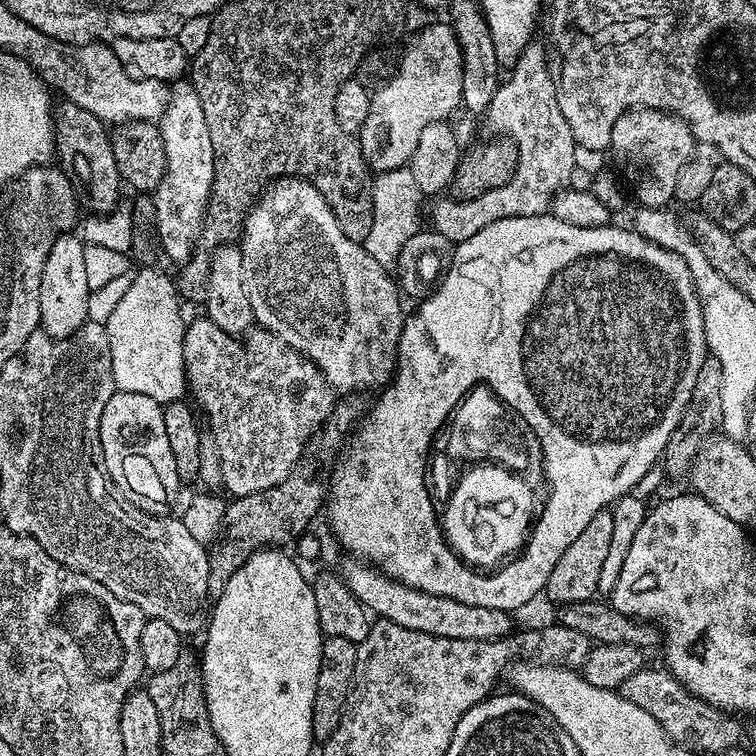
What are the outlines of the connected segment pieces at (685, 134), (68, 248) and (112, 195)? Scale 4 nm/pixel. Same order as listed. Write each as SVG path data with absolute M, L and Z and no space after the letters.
M651 108L628 109L611 131L608 150L617 173L632 188L641 207L663 209L676 195L678 173L696 146L692 129L683 120Z
M76 234L57 236L50 254L46 258L46 266L42 270L42 286L40 287L40 328L55 340L73 336L89 319L88 295L90 289L86 282L86 269L82 254L84 240Z
M69 100L57 103L54 108L54 156L60 159L59 167L69 177L84 183L88 200L93 206L91 209L95 213L108 213L115 208L120 196L117 189L121 188L122 181L114 162L112 138L103 120Z

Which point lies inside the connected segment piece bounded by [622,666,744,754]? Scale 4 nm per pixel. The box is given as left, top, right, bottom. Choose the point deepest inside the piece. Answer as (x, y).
(688, 720)

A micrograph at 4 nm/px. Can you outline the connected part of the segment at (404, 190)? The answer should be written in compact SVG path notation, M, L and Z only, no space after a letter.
M405 166L379 173L372 182L372 197L374 198L374 222L362 246L368 251L370 258L374 258L374 262L392 270L399 265L400 255L406 242L410 242L410 238L414 238L414 234L421 231L422 193L418 190L418 182L414 182L411 167Z

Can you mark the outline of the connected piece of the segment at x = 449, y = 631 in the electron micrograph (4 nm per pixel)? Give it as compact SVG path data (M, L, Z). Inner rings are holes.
M352 562L342 568L342 575L358 602L368 609L373 617L398 622L406 630L418 630L422 634L434 634L434 638L455 640L503 641L512 632L512 616L497 608L466 606L466 602L454 602L438 594L426 594L416 588L407 588L367 562Z

